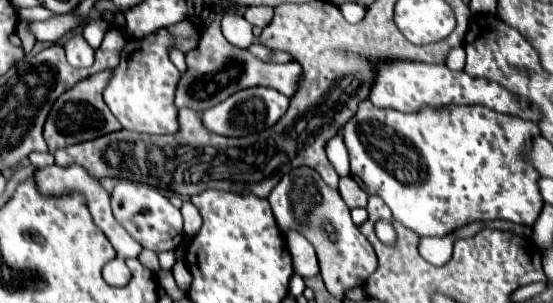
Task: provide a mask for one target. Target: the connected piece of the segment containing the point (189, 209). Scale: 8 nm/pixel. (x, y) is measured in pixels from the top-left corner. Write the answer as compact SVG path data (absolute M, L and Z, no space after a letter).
M184 202L180 210L182 210L182 216L184 216L184 232L186 232L188 238L192 238L202 226L202 216L192 202Z

